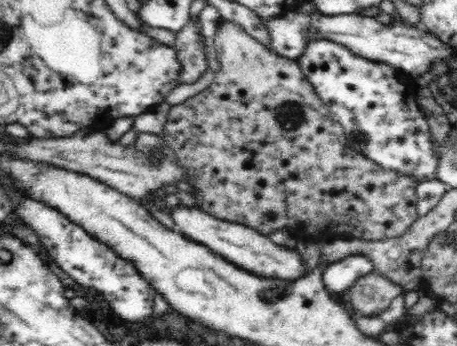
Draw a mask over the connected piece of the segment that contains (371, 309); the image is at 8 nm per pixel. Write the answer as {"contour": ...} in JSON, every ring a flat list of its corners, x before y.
{"contour":[[372,272,361,277,349,289,349,303,361,315,374,316,387,309,393,299,404,293,400,285]]}

